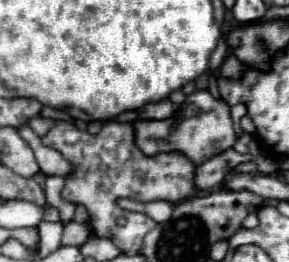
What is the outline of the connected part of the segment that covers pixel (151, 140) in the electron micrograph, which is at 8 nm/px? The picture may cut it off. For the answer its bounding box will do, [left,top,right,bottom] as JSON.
[135,90,237,164]

